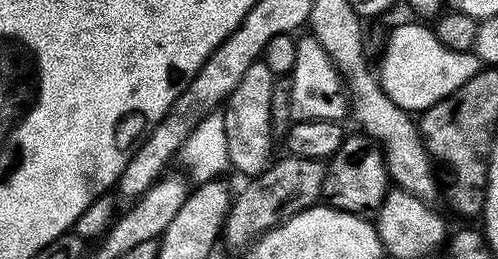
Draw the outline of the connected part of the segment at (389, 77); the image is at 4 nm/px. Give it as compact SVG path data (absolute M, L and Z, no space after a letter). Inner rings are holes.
M416 23L420 24L400 24L389 34L388 41L384 44L384 57L380 60L380 68L378 67L378 79L380 85L384 87L384 93L409 114L419 114L424 109L434 106L434 102L454 94L454 90L458 90L462 82L474 78L474 74L482 67L482 61L477 53L450 50L442 46L442 42L438 42L435 31L429 25L428 28L424 25L427 23Z

